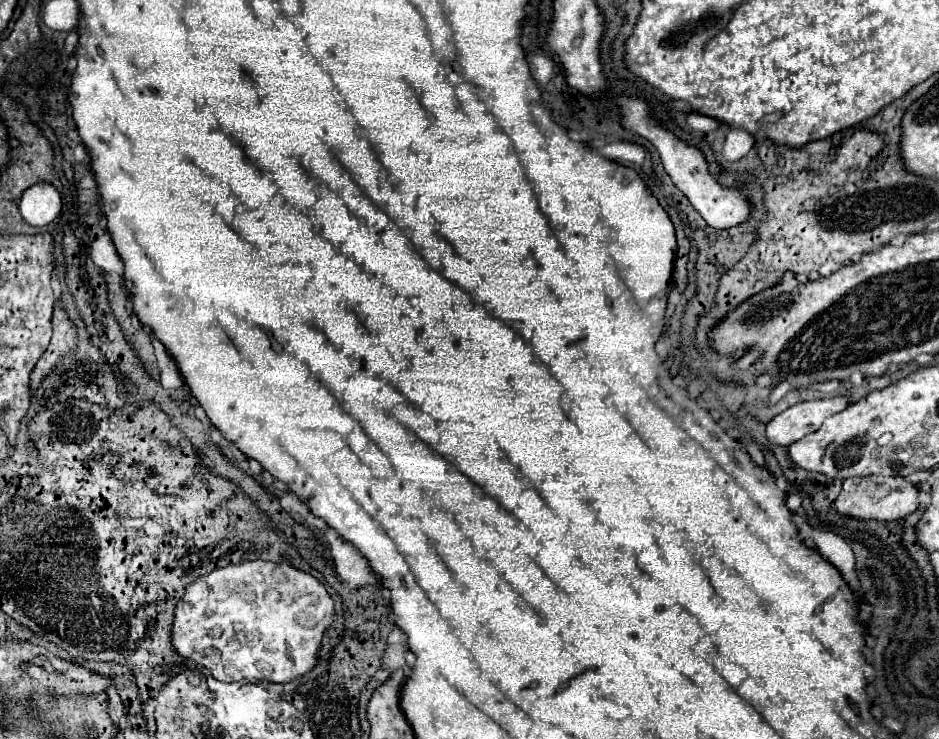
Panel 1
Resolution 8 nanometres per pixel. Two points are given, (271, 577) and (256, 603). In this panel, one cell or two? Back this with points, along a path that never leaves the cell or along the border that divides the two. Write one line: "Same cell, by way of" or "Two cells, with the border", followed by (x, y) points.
Same cell, by way of (259, 595)

